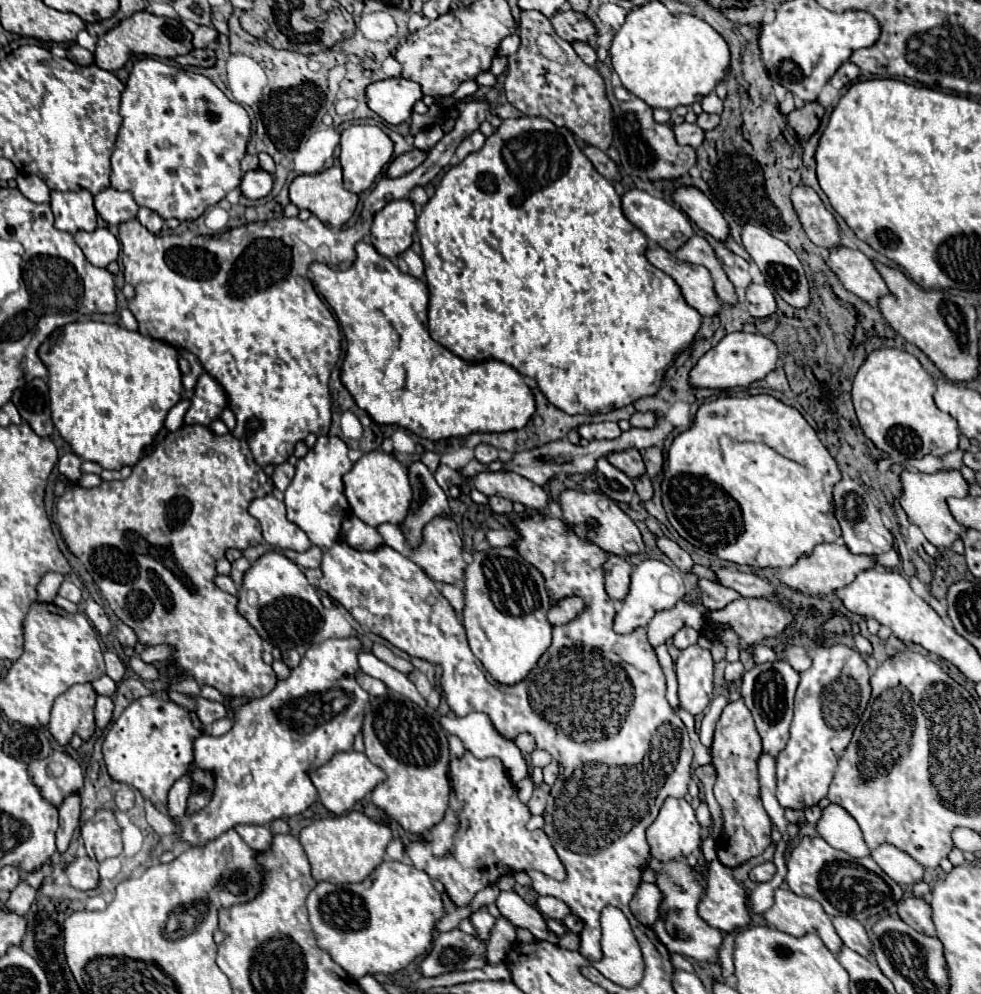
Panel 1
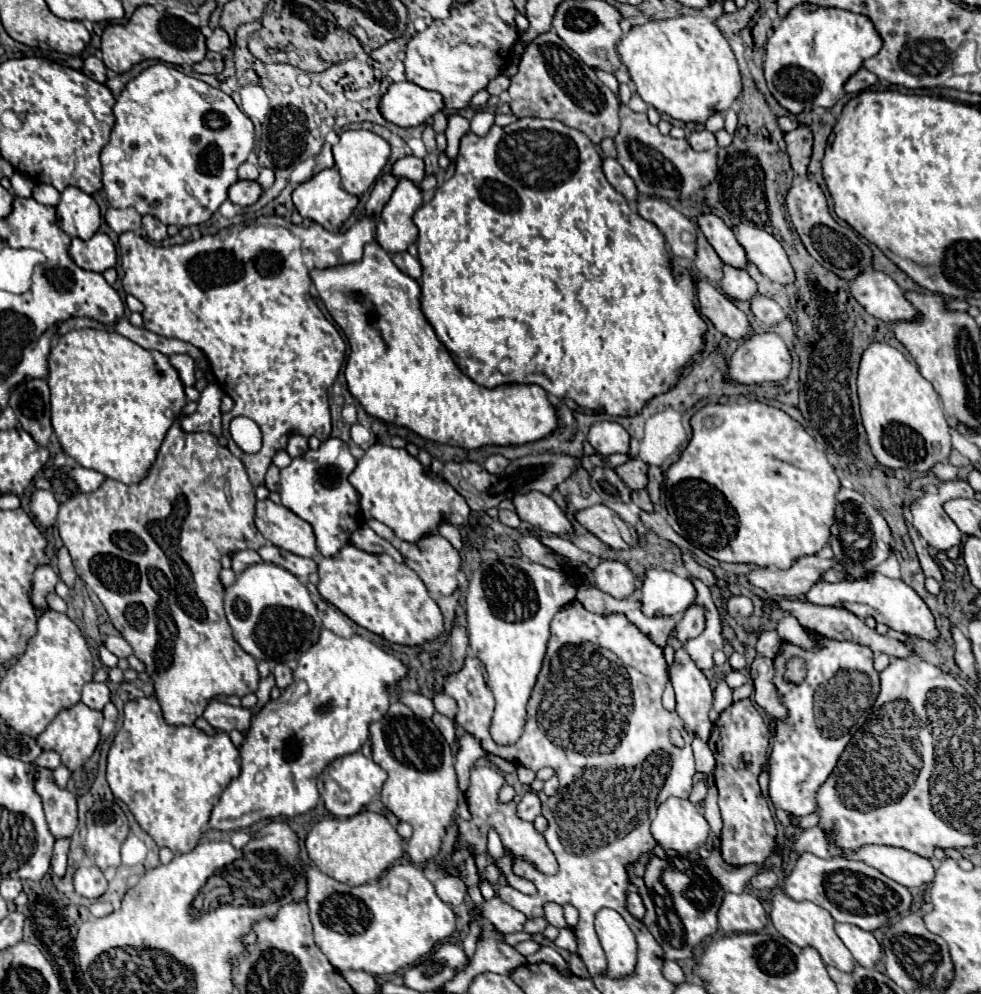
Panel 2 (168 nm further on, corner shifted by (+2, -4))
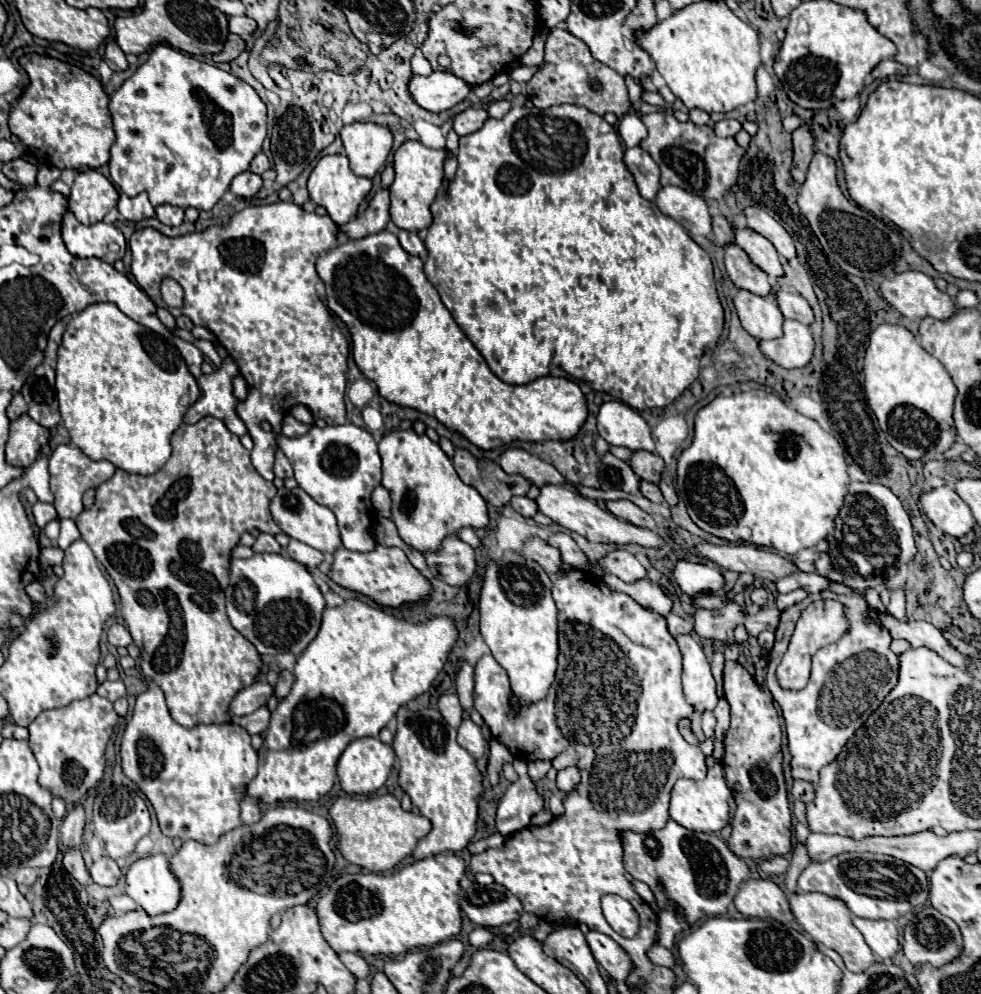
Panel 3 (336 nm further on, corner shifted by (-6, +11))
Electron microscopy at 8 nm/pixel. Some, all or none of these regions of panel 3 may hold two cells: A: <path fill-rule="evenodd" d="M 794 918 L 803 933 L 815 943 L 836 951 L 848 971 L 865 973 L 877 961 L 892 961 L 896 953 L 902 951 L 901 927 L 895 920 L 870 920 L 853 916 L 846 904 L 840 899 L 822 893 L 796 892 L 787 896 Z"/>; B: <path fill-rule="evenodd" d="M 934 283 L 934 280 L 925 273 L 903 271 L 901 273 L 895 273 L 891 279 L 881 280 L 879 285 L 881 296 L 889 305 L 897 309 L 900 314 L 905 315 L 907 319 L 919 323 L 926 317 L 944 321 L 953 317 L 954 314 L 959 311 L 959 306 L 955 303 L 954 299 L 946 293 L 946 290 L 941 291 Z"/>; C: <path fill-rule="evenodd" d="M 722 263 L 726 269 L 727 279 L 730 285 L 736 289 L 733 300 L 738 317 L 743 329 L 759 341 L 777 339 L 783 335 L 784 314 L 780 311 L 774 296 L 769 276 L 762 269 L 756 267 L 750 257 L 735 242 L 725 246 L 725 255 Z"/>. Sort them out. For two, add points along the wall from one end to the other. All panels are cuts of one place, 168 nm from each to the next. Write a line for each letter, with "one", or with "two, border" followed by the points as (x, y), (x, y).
A: two, border (853, 916), (851, 918), (852, 923), (878, 960)
B: one
C: two, border (736, 290), (744, 289), (759, 296), (772, 296)

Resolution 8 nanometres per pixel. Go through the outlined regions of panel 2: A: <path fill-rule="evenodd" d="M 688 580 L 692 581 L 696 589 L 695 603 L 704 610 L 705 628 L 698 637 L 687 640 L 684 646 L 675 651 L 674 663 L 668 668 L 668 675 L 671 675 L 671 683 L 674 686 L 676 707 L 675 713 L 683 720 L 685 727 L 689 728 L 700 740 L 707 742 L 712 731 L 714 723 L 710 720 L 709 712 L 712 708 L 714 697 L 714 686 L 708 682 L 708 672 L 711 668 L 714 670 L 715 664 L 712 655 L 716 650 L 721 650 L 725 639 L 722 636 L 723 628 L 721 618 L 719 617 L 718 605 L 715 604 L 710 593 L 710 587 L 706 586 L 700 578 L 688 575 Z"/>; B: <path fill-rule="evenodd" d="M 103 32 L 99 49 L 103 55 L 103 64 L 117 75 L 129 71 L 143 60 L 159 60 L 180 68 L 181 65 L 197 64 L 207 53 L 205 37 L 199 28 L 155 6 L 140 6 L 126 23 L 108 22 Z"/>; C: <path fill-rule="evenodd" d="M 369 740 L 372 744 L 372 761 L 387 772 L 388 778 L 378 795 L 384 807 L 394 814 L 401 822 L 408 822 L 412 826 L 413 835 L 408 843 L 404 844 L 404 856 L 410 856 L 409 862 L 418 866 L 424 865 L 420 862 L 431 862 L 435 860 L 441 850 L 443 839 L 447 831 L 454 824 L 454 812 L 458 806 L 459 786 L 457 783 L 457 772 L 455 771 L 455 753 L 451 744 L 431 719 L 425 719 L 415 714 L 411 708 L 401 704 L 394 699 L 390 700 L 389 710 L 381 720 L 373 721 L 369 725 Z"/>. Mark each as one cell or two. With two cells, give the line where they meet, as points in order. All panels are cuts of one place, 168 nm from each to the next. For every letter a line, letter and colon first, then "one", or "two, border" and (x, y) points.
A: two, border (683, 647), (691, 659), (706, 673)
B: one
C: one

